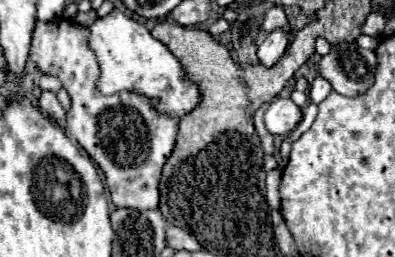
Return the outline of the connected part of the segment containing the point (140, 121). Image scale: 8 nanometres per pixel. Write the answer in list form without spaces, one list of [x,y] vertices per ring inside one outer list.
[[[36,21],[30,57],[42,73],[58,77],[72,97],[66,131],[104,171],[112,203],[116,207],[156,209],[160,205],[160,175],[168,155],[172,155],[172,147],[176,145],[178,121],[158,115],[150,101],[136,93],[122,91],[110,97],[100,95],[96,89],[100,69],[94,53],[88,49],[88,29],[74,21]]]

